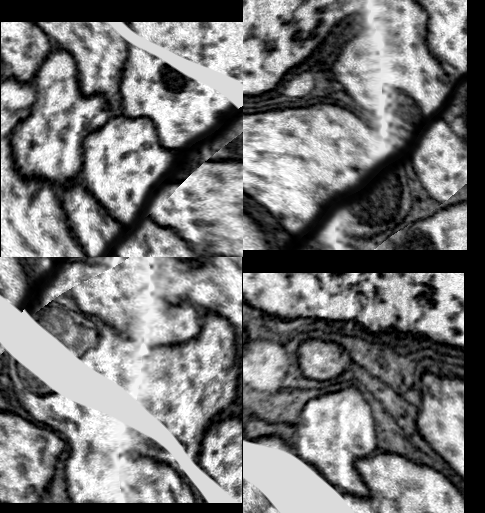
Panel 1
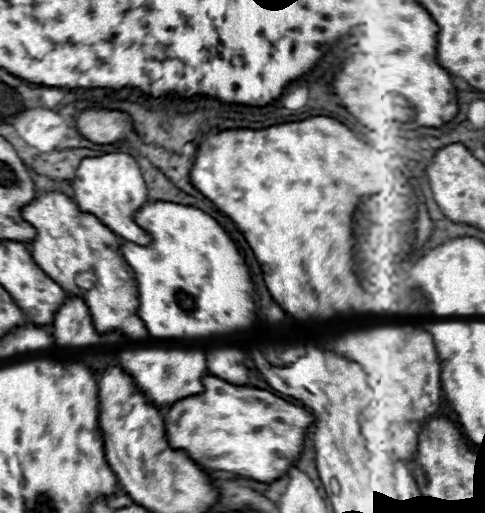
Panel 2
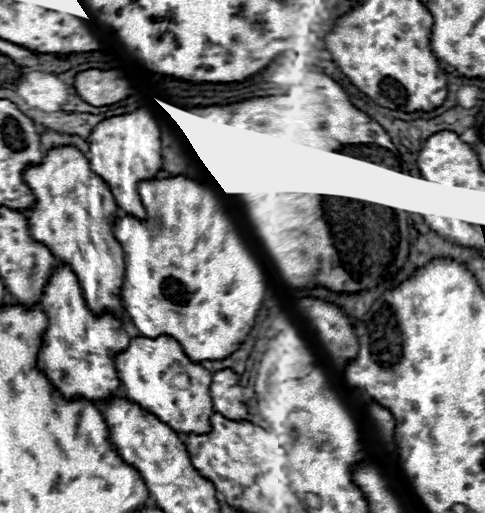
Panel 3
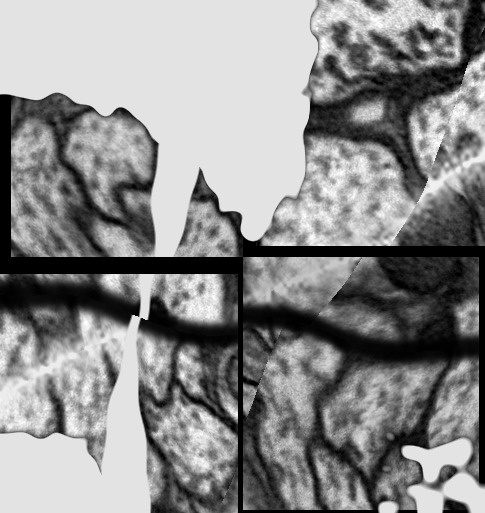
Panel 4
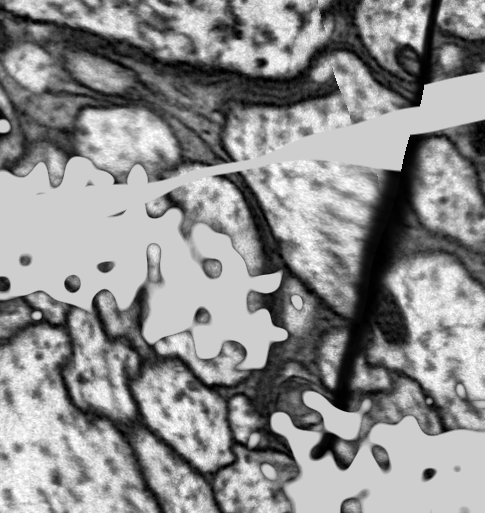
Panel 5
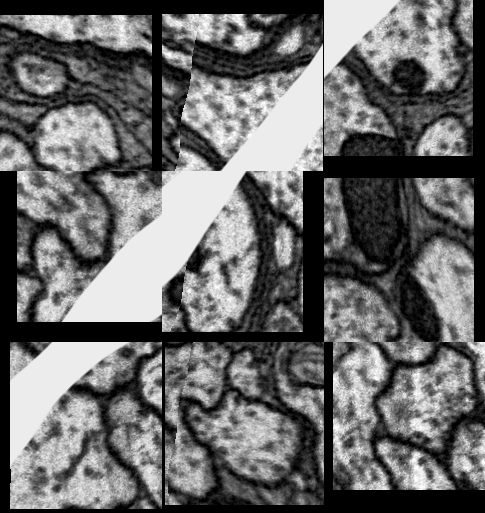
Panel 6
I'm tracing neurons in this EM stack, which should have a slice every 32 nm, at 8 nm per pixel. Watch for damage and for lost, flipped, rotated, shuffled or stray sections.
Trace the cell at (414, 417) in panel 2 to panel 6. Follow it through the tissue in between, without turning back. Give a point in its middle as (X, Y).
(425, 402)

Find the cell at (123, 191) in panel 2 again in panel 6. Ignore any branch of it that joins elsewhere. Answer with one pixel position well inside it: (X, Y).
(71, 140)

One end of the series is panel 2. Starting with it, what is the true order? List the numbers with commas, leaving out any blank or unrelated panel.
2, 5, 1, 3, 4, 6

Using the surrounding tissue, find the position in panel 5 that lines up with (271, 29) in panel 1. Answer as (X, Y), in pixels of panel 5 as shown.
(306, 0)

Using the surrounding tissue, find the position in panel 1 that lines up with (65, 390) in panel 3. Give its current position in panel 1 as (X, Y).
(27, 161)

